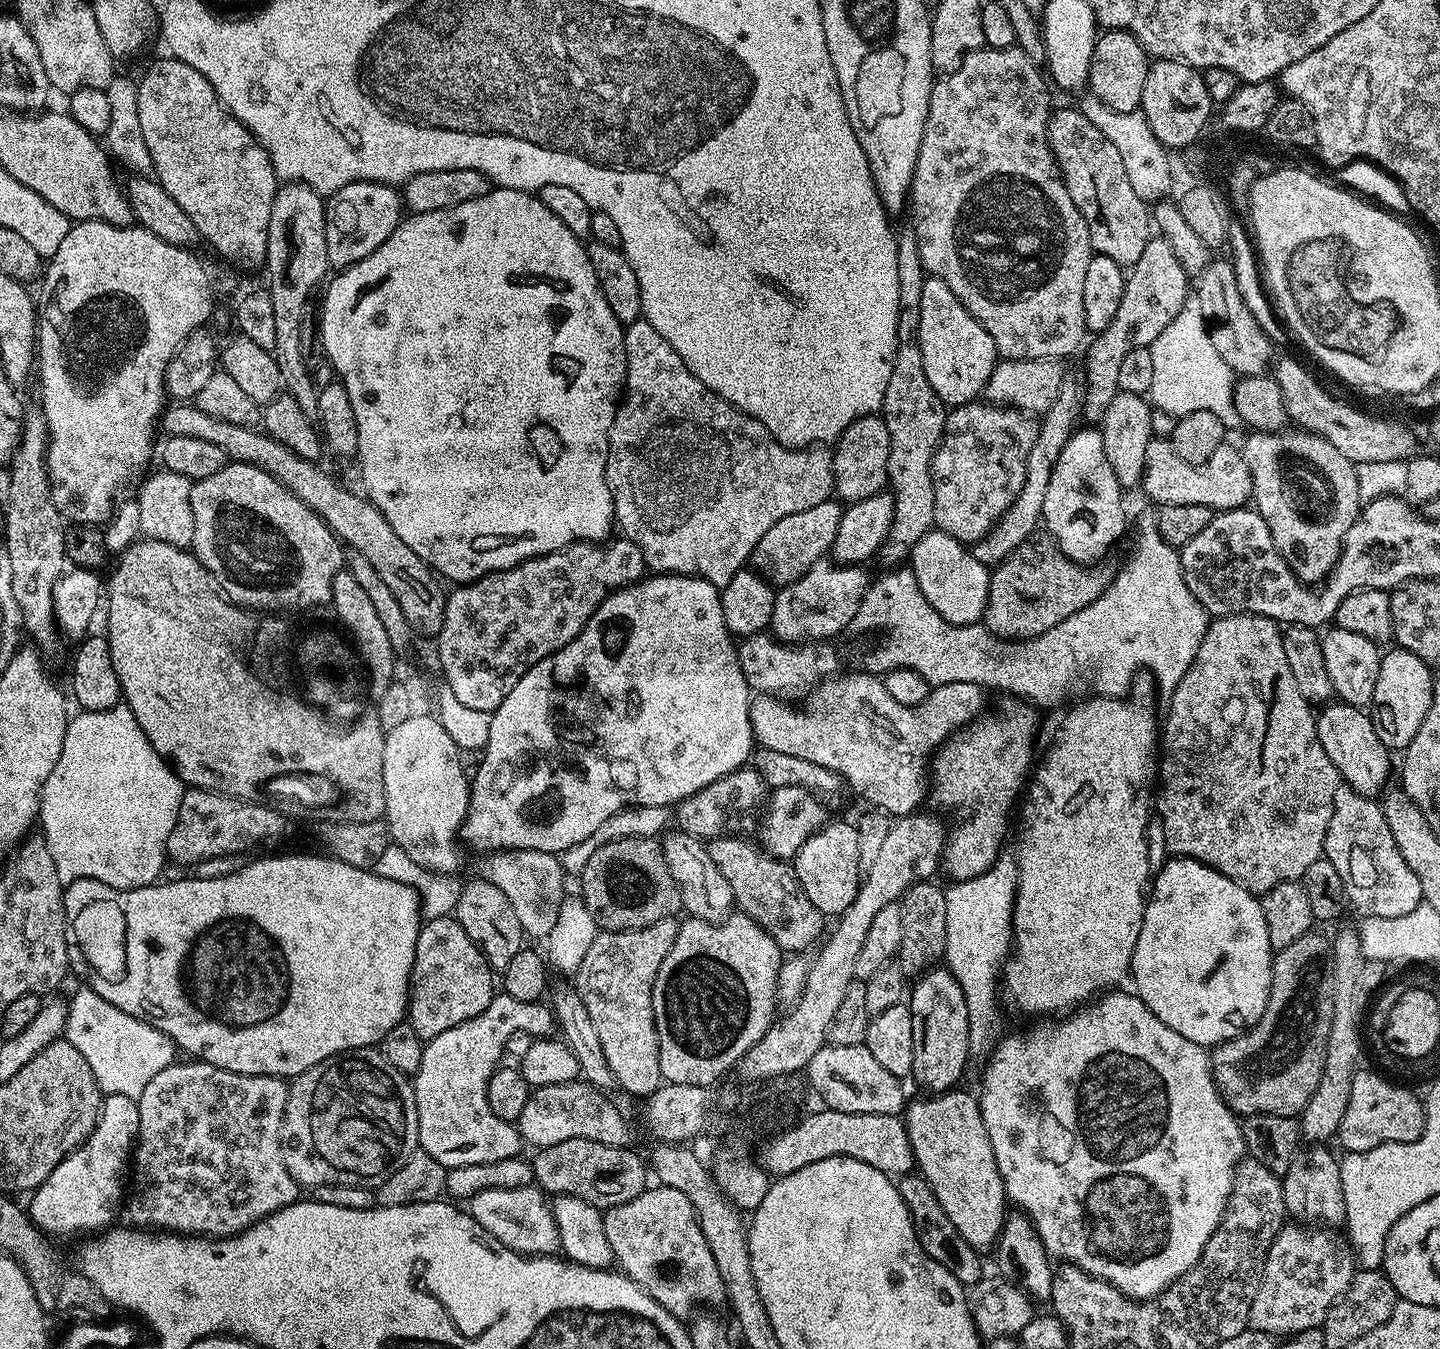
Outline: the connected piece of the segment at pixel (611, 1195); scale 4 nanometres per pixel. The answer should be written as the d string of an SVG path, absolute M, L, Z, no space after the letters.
M566 1138L566 1142L554 1142L554 1146L539 1149L531 1157L534 1181L545 1193L557 1196L573 1196L582 1198L582 1202L590 1202L596 1208L607 1210L617 1208L642 1194L650 1184L650 1168L636 1152L631 1152L631 1147L606 1146L602 1142L594 1142L590 1138Z

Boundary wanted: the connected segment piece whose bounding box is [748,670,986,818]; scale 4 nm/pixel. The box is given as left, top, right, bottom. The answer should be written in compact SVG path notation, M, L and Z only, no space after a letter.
M859 671L849 676L837 674L823 681L811 693L812 712L808 708L795 708L792 702L779 696L757 695L748 705L755 743L762 748L791 754L793 758L802 758L802 762L814 762L814 766L834 770L847 787L849 784L862 799L869 800L873 809L887 812L893 818L913 815L919 809L916 807L926 800L926 777L936 749L985 711L985 689L974 682L946 682L935 685L922 702L907 705L890 698L879 675Z

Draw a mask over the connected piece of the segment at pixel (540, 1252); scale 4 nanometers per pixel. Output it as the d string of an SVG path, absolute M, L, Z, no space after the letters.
M539 1187L514 1190L482 1190L466 1202L468 1215L473 1216L502 1246L522 1256L550 1256L560 1252L558 1226L554 1222L551 1203Z

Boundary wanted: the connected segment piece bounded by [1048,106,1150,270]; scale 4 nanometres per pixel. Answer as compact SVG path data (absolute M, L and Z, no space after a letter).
M1079 107L1058 108L1048 118L1048 141L1070 199L1074 201L1074 206L1078 206L1090 230L1093 253L1114 258L1121 268L1131 269L1132 264L1138 262L1142 250L1146 250L1146 242L1150 239L1149 205L1134 194L1126 178L1121 155L1102 130L1098 130Z

